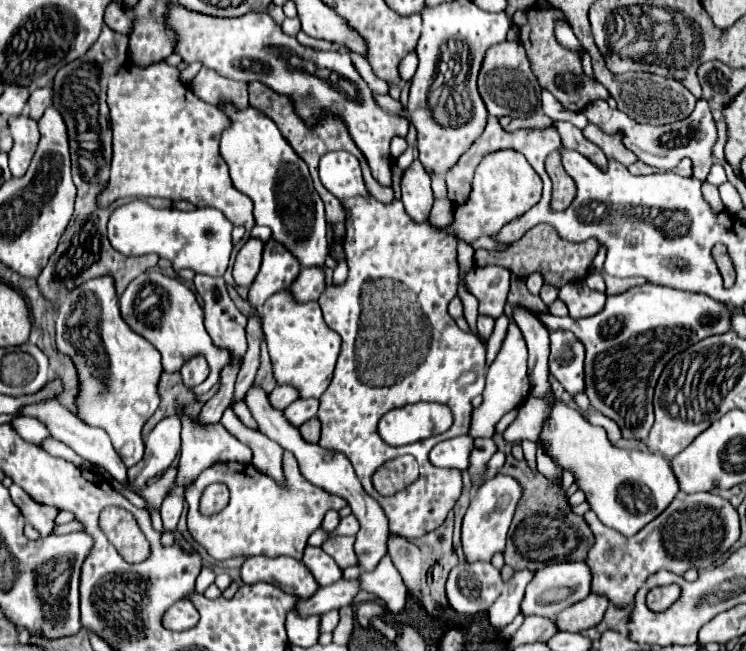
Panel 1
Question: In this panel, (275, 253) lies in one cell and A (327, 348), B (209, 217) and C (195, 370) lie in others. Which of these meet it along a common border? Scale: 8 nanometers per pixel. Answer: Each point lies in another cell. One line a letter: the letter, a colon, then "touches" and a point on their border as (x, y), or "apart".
A: touches (272, 295)
B: apart
C: apart

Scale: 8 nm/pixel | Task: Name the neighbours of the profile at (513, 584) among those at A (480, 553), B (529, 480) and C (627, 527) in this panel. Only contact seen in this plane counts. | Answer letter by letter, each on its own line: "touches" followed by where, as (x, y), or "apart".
A: apart
B: touches (524, 569)
C: apart

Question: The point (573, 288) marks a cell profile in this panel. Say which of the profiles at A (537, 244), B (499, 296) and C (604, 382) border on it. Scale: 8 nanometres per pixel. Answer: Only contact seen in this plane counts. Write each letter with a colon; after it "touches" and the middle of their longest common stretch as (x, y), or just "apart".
A: touches (572, 281)
B: apart
C: touches (591, 316)

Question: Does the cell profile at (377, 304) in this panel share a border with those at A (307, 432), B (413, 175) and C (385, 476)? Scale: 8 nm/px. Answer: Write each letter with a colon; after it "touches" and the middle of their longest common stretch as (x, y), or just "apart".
A: touches (320, 428)
B: touches (410, 215)
C: touches (404, 487)

